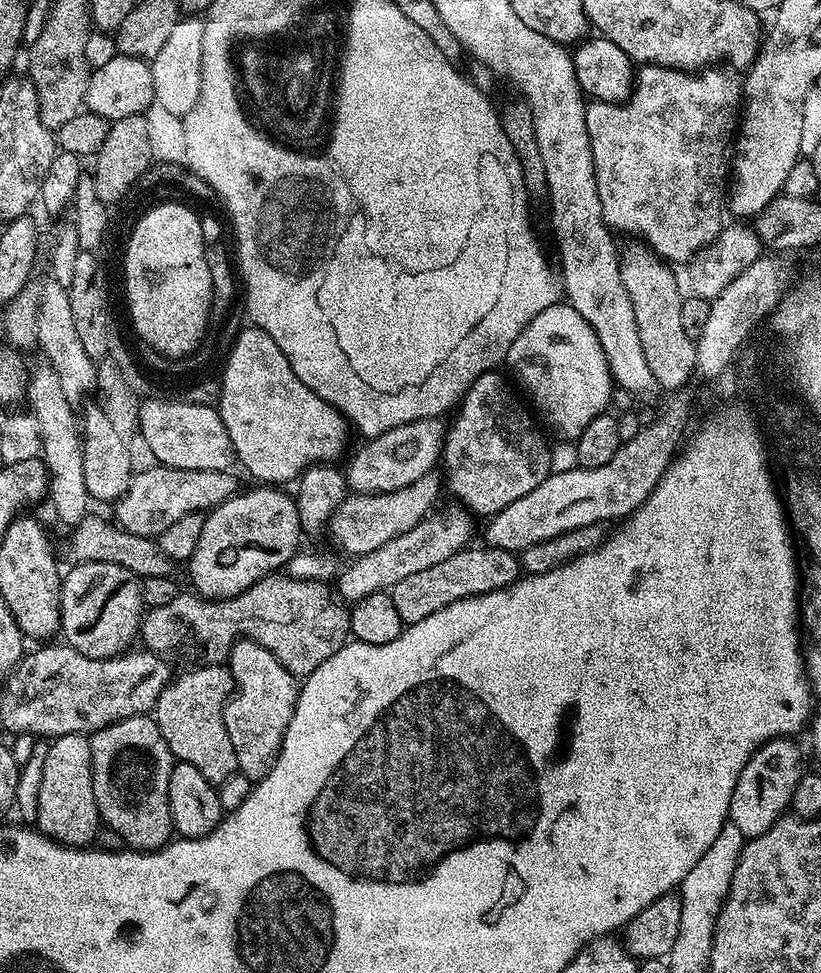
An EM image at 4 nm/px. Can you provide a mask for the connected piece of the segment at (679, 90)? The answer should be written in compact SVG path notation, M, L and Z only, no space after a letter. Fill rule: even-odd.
M646 64L643 65L635 73L634 83L632 85L632 95L627 100L623 100L621 104L611 104L610 102L602 102L601 100L592 100L586 107L586 130L590 134L590 150L594 154L594 178L598 182L598 202L602 202L602 218L607 222L609 229L613 233L619 234L619 232L625 232L626 235L632 236L628 238L639 238L643 243L647 244L653 252L657 252L662 260L668 261L673 266L687 265L694 256L702 251L708 244L714 242L719 236L719 232L725 228L726 209L728 207L728 192L730 183L730 165L733 163L734 155L734 141L737 138L738 125L741 122L742 111L742 80L739 75L733 74L731 71L723 72L723 67L709 66L703 70L693 70L690 72L683 72L681 68L663 68L660 64Z

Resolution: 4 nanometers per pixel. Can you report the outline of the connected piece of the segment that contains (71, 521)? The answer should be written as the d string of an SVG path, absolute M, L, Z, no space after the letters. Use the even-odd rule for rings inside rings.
M46 364L31 369L24 400L30 408L28 409L30 416L36 425L40 438L40 456L48 470L48 502L51 502L57 518L62 523L75 526L87 515L86 508L88 504L90 505L90 497L82 473L83 443L79 434L77 417L74 418L72 402L62 390L56 372Z

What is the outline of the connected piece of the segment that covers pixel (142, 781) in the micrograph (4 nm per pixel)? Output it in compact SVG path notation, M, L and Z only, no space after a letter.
M148 714L131 716L91 733L90 739L94 798L103 827L116 831L129 849L150 852L154 848L163 848L174 832L168 805L168 782L174 757L172 751L166 746L155 719Z

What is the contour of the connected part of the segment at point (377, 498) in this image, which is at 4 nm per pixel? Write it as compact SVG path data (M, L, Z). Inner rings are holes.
M429 474L393 492L345 495L343 502L336 507L335 514L330 517L326 532L332 535L338 547L349 552L349 557L365 556L370 554L370 550L378 550L378 546L386 546L390 538L406 534L406 530L429 515L440 496L440 488L442 492L441 477Z

